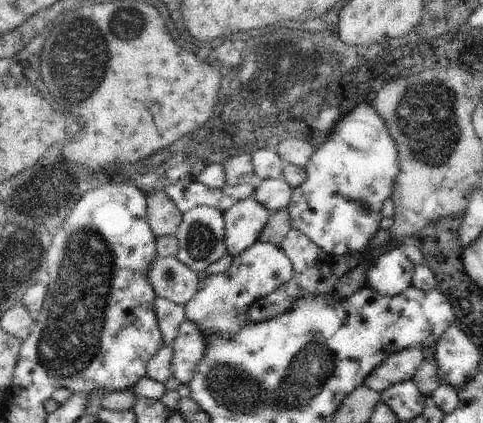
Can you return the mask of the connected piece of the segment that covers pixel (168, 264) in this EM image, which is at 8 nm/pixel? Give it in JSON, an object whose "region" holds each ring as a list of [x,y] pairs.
{"region":[[[155,256],[151,270],[149,270],[149,280],[155,288],[157,298],[171,300],[181,306],[189,304],[189,300],[195,298],[195,292],[199,288],[197,272],[189,270],[177,258]]]}

